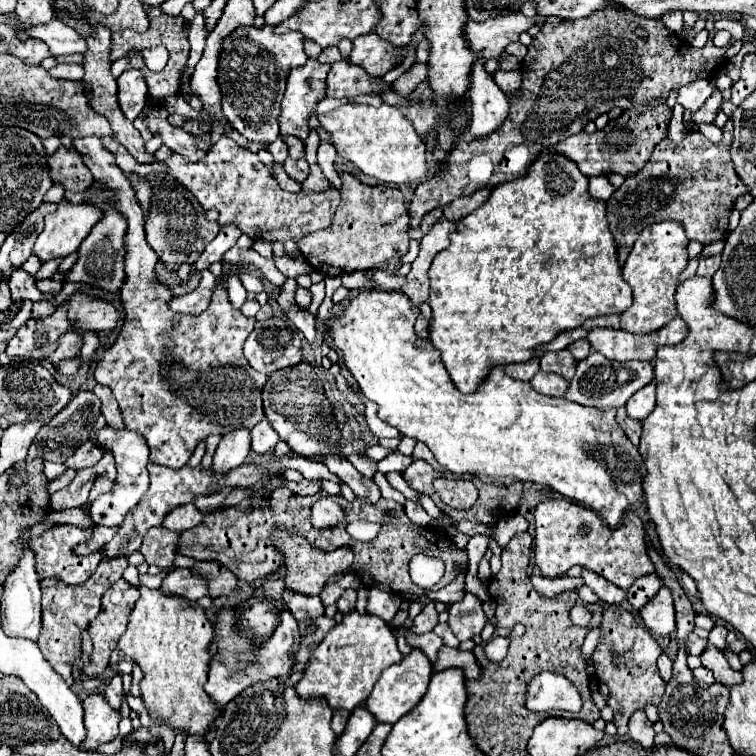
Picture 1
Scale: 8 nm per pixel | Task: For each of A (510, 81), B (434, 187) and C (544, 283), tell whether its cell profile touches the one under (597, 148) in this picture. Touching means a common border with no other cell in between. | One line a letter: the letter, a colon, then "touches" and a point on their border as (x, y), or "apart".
A: apart
B: touches (644, 102)
C: touches (572, 161)

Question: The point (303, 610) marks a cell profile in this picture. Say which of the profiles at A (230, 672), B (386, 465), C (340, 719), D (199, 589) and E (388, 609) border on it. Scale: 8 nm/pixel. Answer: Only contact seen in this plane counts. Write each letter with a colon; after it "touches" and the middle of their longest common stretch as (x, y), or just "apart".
A: touches (291, 613)
B: apart
C: apart
D: apart
E: apart

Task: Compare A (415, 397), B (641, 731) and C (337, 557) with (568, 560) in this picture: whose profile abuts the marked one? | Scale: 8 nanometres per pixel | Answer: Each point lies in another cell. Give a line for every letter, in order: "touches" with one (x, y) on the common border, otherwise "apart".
A: touches (595, 512)
B: apart
C: apart

